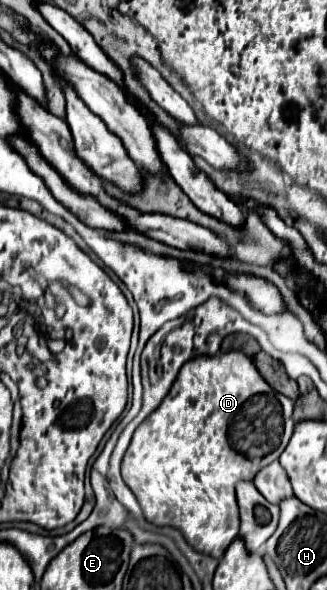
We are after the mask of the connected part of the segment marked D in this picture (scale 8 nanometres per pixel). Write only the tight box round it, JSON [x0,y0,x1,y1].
[122,351,296,560]

